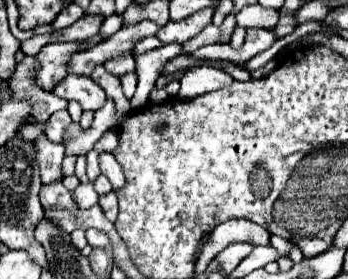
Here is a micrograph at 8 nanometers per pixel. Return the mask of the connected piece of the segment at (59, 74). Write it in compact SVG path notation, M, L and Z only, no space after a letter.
M84 39L84 41L66 41L66 43L48 43L42 47L42 51L38 53L38 59L42 63L36 79L38 79L38 85L44 89L44 91L52 91L52 87L64 79L68 75L68 63L70 63L70 57L78 51L84 51L90 45L92 39Z

